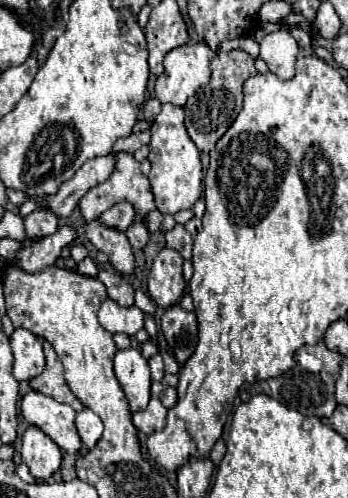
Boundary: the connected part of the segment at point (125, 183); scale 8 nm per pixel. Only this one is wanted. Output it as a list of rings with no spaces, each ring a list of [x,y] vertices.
[[[115,153],[115,169],[113,169],[111,177],[105,183],[99,183],[99,185],[91,187],[87,191],[87,195],[79,201],[79,209],[81,209],[83,219],[87,223],[91,223],[103,211],[107,211],[109,207],[113,207],[115,203],[121,203],[121,201],[127,201],[127,203],[133,205],[137,221],[143,221],[147,217],[147,213],[155,209],[155,197],[153,197],[153,191],[151,191],[151,185],[149,185],[149,177],[145,177],[141,173],[139,161],[133,157],[133,153]]]

